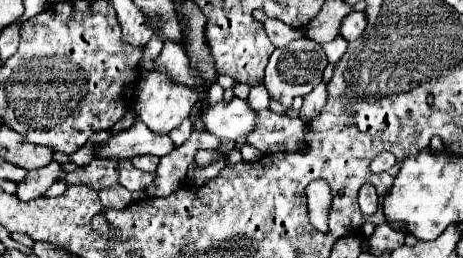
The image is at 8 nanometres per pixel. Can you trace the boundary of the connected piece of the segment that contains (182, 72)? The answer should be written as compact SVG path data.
M166 40L160 56L156 58L156 70L168 72L174 80L180 80L182 84L190 86L196 84L196 74L188 68L188 58L184 54L184 48L180 42Z

